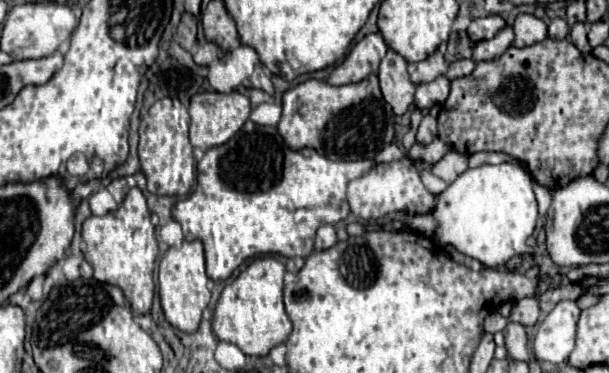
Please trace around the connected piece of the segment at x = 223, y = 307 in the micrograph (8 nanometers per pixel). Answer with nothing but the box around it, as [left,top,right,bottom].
[212,258,292,356]

